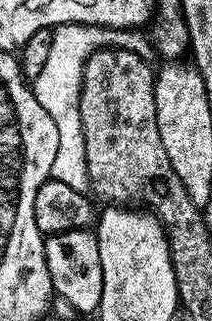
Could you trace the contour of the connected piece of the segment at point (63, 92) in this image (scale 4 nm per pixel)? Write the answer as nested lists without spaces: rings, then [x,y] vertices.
[[[70,22],[54,27],[53,43],[49,48],[49,57],[39,76],[33,79],[31,87],[38,103],[53,119],[57,127],[58,146],[56,159],[51,165],[51,177],[68,184],[69,188],[86,191],[90,187],[88,166],[85,160],[83,125],[80,120],[79,94],[83,83],[84,64],[89,56],[97,50],[106,48],[131,51],[147,61],[154,59],[154,46],[150,39],[140,30],[113,29],[97,25],[81,25]]]

